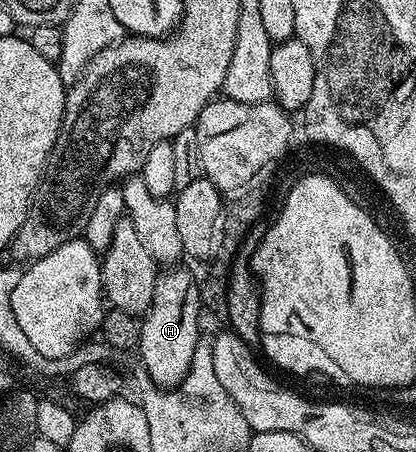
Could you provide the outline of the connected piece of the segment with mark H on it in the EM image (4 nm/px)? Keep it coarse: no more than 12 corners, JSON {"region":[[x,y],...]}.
{"region":[[167,267],[142,314],[146,380],[182,383],[201,342],[201,285]]}

